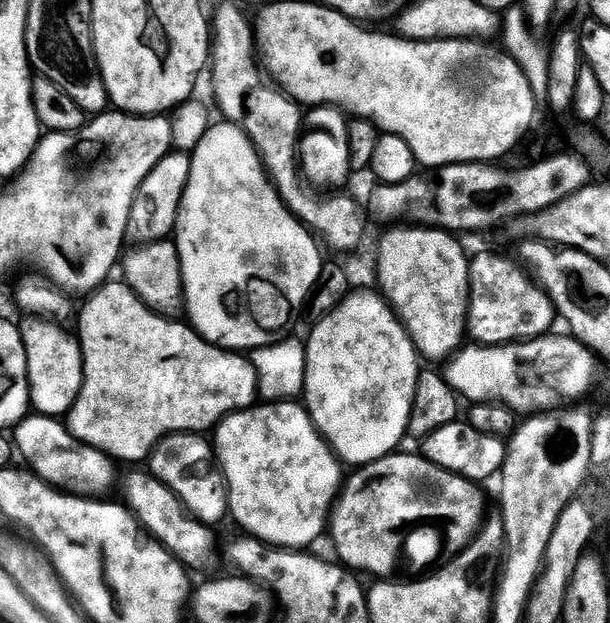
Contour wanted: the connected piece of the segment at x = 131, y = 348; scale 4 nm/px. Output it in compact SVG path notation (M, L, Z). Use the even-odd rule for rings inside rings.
M116 280L108 281L106 284L99 287L98 290L94 291L86 299L88 300L87 303L83 306L83 311L79 314L79 334L77 333L77 341L79 343L79 347L83 350L83 387L81 388L81 392L77 396L77 400L73 404L73 408L69 411L65 418L65 425L68 430L70 430L72 436L77 439L77 441L83 443L85 446L92 446L94 450L102 450L104 454L107 455L108 458L112 460L118 460L120 458L123 462L135 462L131 464L139 464L139 462L148 457L151 451L155 449L155 446L158 444L160 438L166 438L168 434L189 434L192 432L207 432L210 431L212 428L219 425L220 422L223 421L224 418L227 417L228 414L233 414L237 410L246 410L254 405L257 402L257 395L259 392L259 381L257 380L257 376L255 375L255 369L252 368L250 361L242 353L239 352L232 352L230 350L222 350L220 346L215 346L211 342L205 341L194 328L192 328L186 321L183 322L175 322L179 320L172 320L170 317L164 316L154 310L151 307L147 306L143 303L133 291L131 291L130 286L127 285L126 281L118 280L119 282L115 282Z

